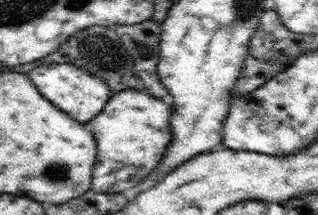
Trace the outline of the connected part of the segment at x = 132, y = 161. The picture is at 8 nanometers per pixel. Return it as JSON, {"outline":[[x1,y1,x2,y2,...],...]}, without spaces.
{"outline":[[123,90,111,95,105,110,88,123,96,138,96,162,92,170,92,191,122,193,144,182,161,163,172,139,169,121,173,107,163,100,137,90]]}

